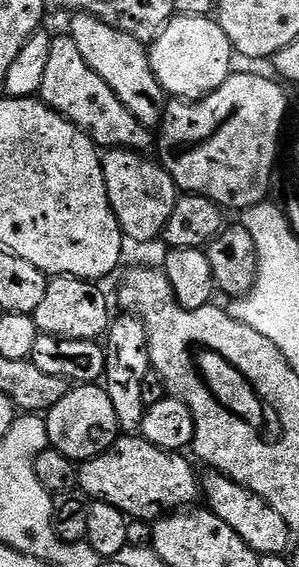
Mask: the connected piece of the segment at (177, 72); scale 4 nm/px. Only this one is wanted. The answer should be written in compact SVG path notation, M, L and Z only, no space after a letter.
M178 16L166 24L149 48L151 70L170 97L202 100L211 94L234 71L235 53L227 34L216 19L208 16Z

